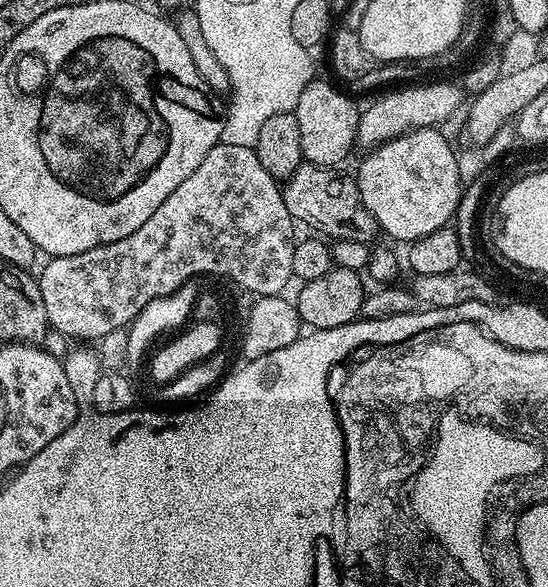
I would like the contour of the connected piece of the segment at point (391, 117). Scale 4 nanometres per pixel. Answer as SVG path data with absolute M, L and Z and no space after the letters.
M432 82L430 84L420 84L418 86L408 86L409 84L398 86L385 91L382 97L376 99L368 108L364 108L360 113L359 126L356 131L357 145L364 150L371 150L380 144L384 144L394 137L401 136L404 132L409 132L420 128L433 128L443 125L445 122L453 119L452 115L460 108L460 103L466 100L465 93L462 91L461 85L442 84L440 82Z

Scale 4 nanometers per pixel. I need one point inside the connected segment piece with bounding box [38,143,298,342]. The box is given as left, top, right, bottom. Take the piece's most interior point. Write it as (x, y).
(228, 220)

